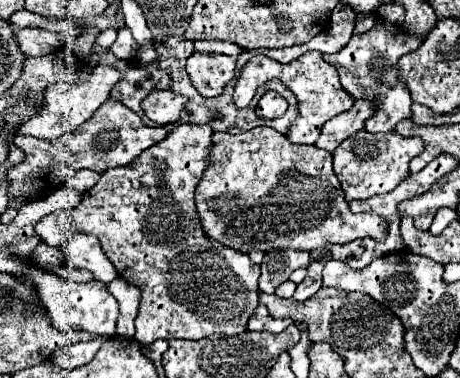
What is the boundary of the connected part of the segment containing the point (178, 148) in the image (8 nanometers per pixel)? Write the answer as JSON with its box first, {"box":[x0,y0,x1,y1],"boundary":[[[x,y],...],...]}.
{"box":[36,122,260,344],"boundary":[[[210,122],[176,124],[166,140],[146,148],[138,158],[134,158],[134,162],[130,162],[130,166],[102,172],[100,180],[82,194],[76,208],[48,214],[36,226],[38,236],[46,244],[58,248],[62,248],[62,242],[76,232],[98,236],[102,250],[114,264],[118,276],[142,292],[134,334],[140,344],[150,344],[158,338],[200,340],[216,332],[236,336],[246,332],[246,324],[258,306],[260,266],[254,264],[248,254],[238,254],[220,242],[210,242],[202,232],[202,224],[198,222],[198,214],[194,210],[194,190],[206,168],[204,158],[210,148],[210,134]]]}

